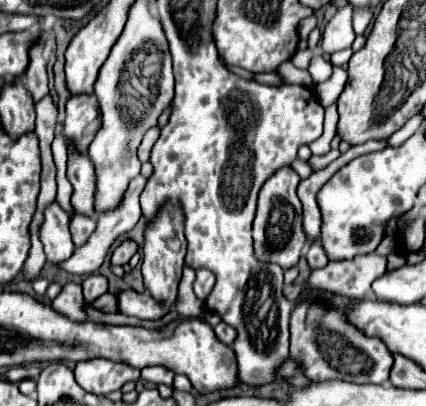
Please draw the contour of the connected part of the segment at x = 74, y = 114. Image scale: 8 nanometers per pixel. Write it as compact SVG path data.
M95 93L91 95L73 95L67 101L67 117L65 117L65 137L69 137L79 151L87 153L87 147L95 133L101 127L99 103Z

